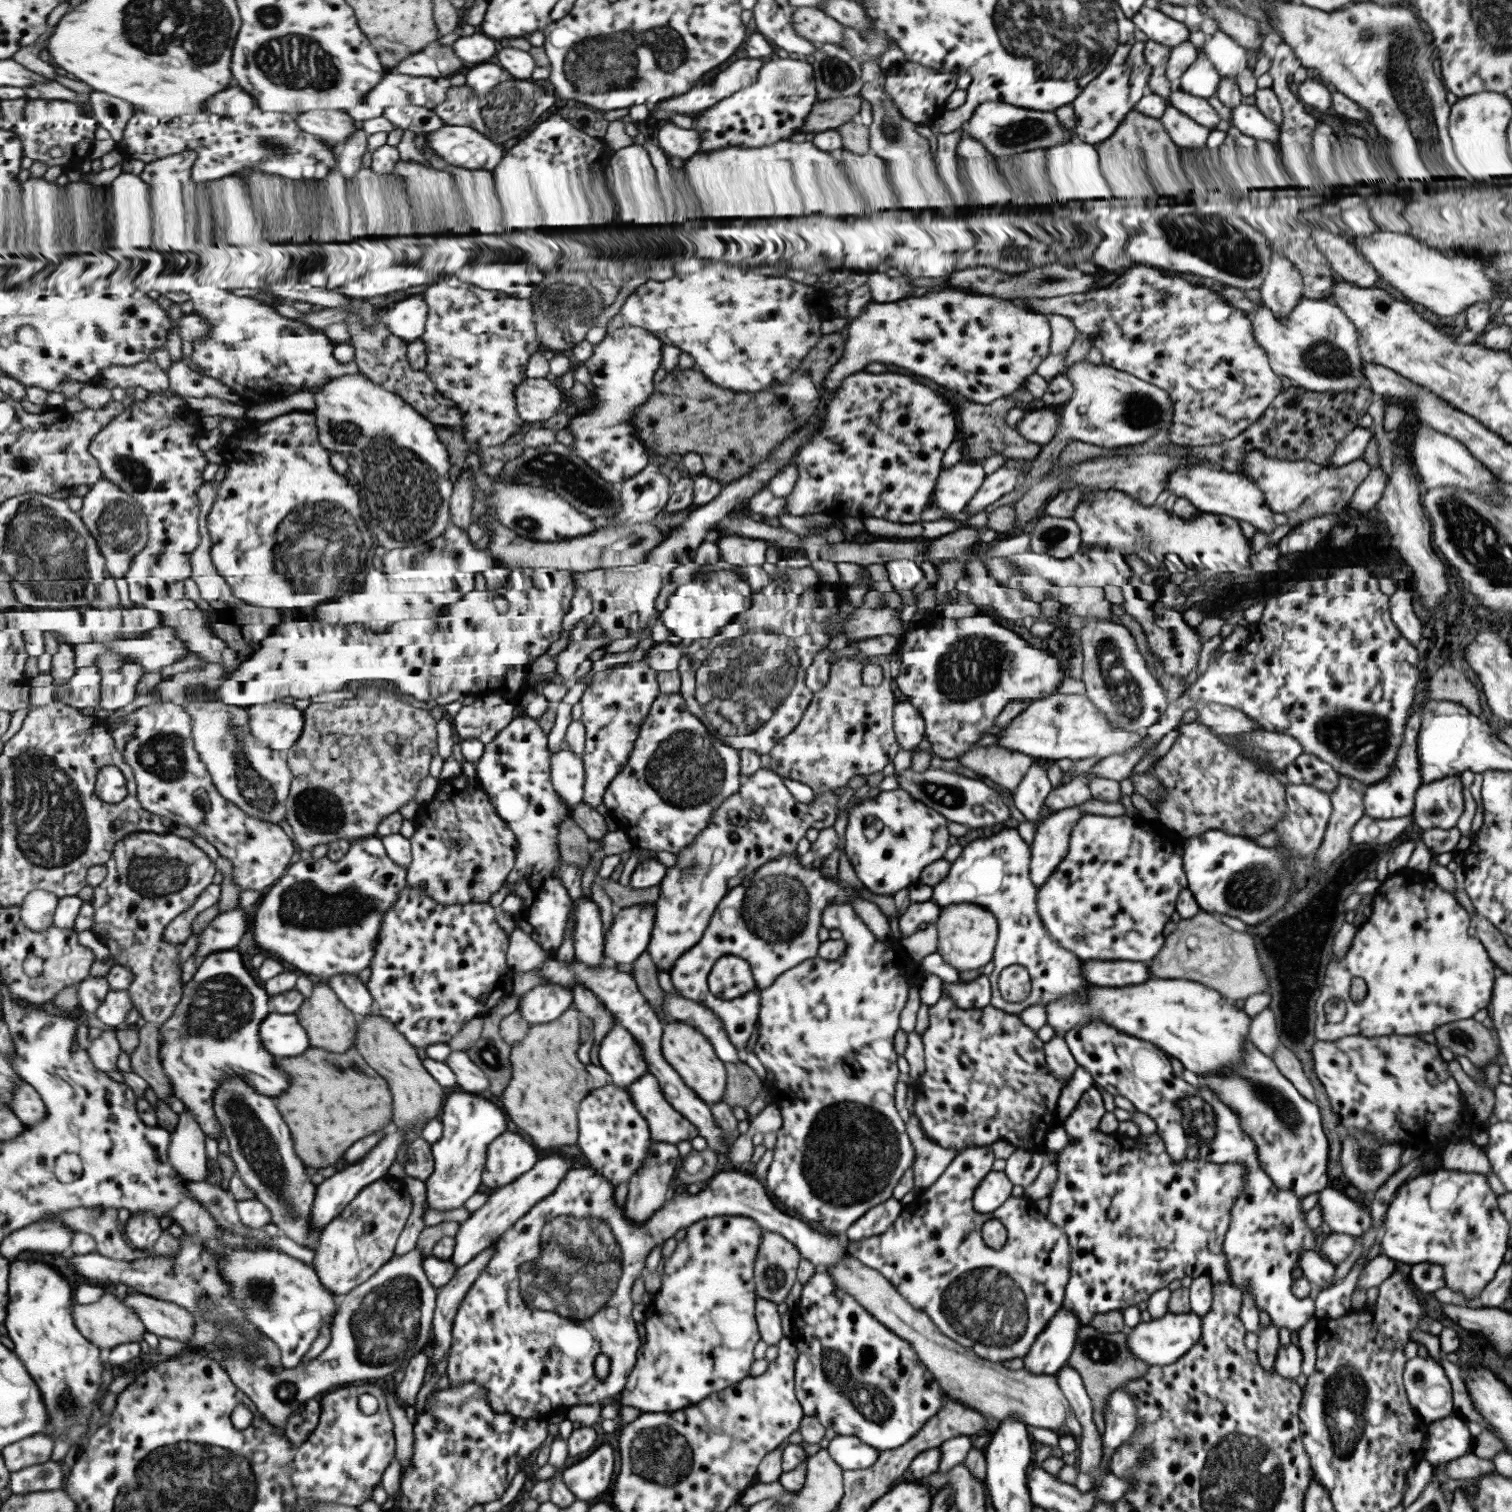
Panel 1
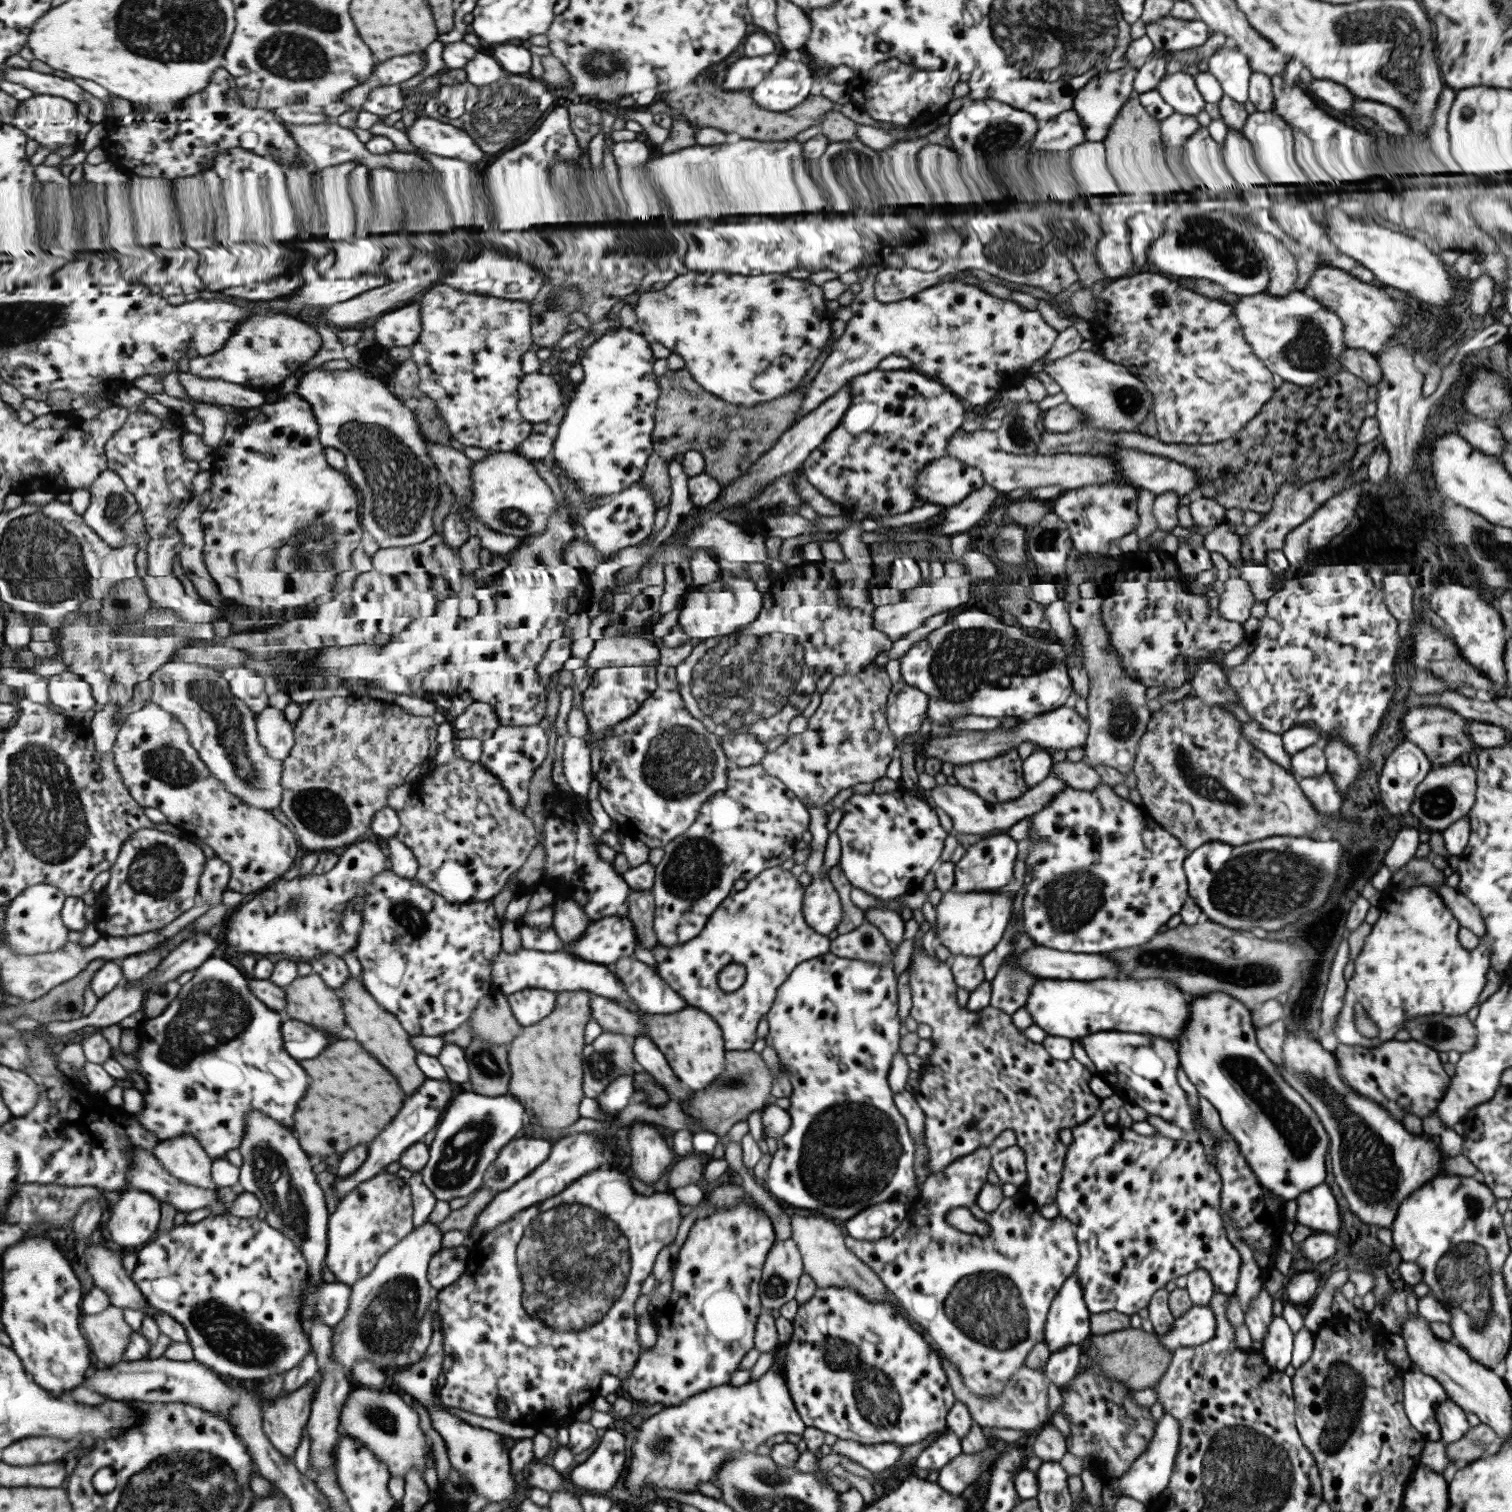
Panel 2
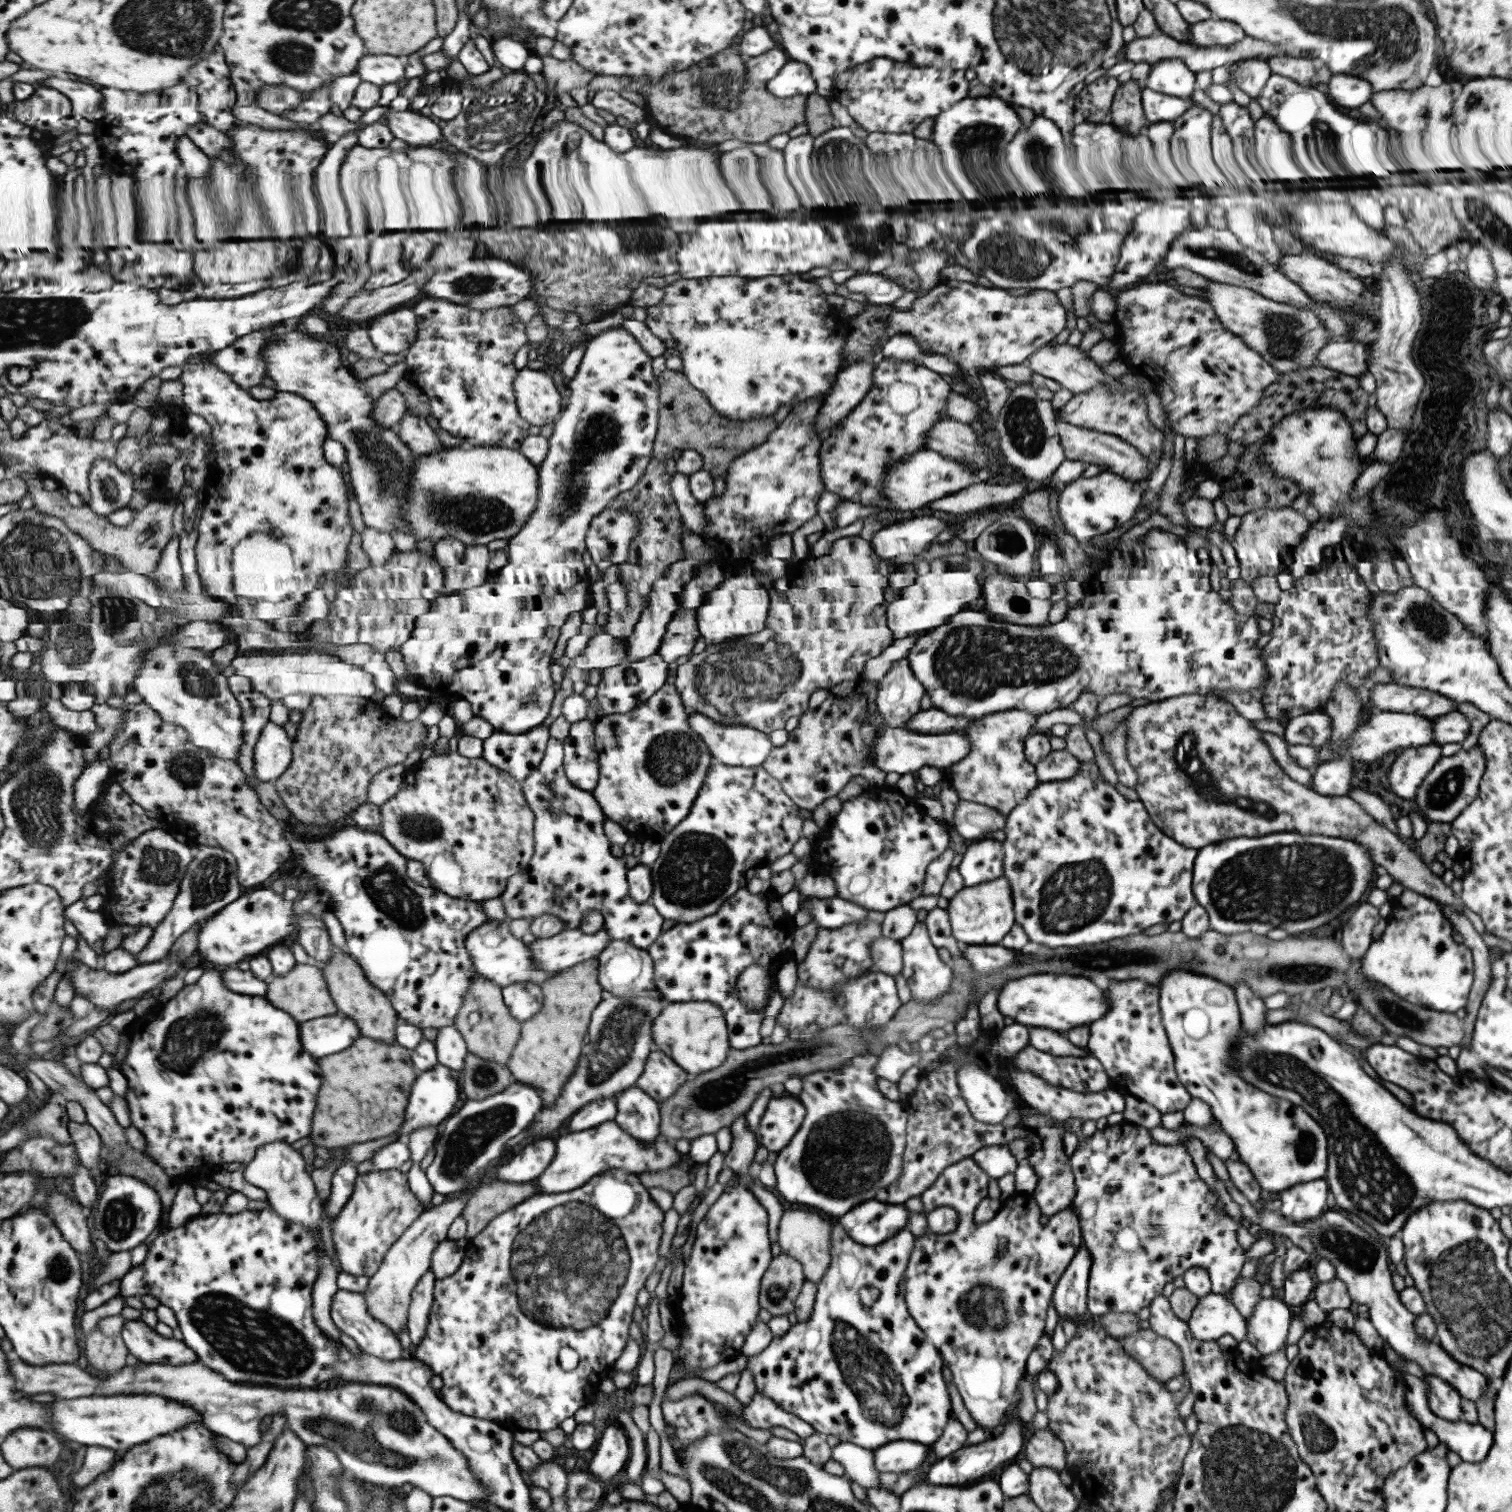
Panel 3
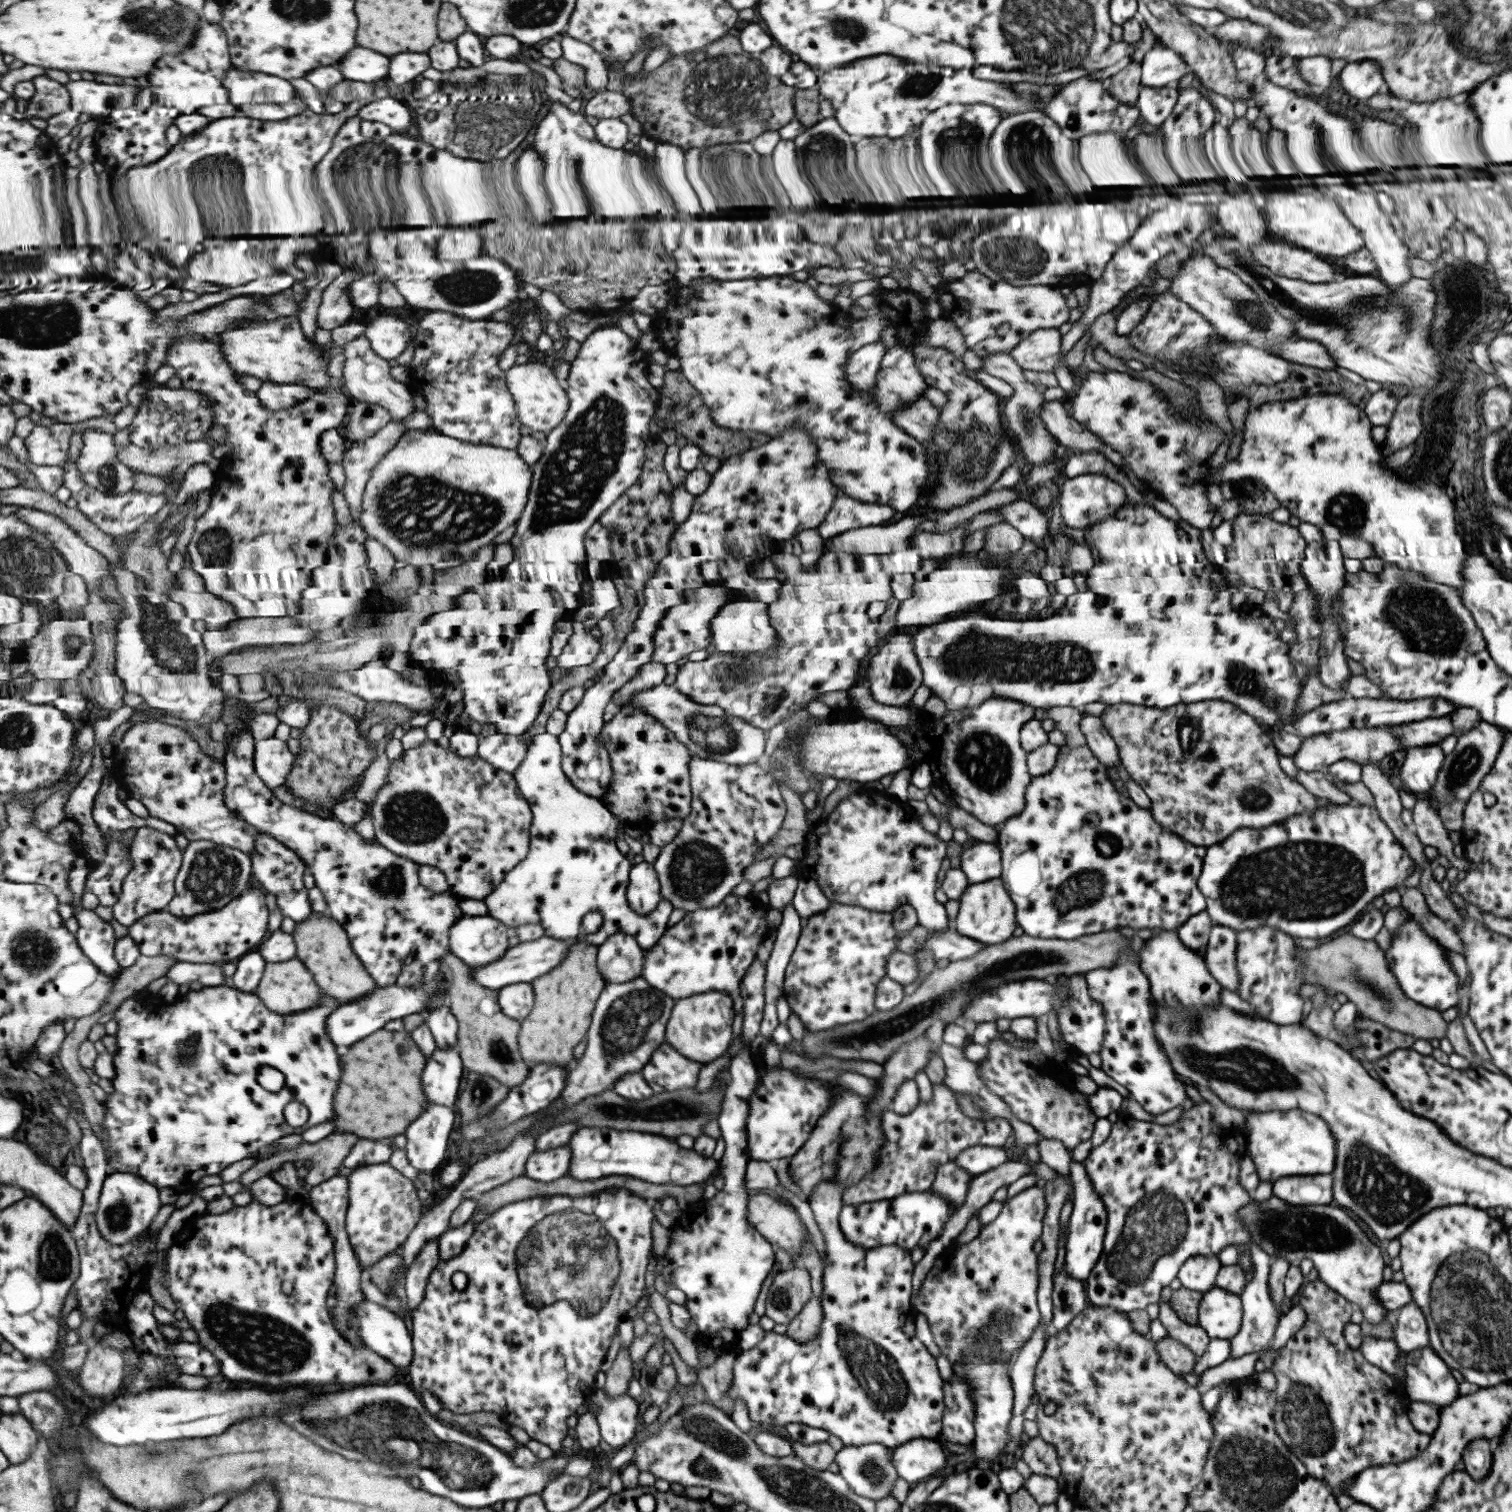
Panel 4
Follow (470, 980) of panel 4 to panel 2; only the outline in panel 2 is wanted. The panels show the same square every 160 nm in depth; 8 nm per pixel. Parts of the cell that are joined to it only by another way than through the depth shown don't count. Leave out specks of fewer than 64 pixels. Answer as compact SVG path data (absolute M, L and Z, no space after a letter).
M501 992L487 995L468 1023L472 1026L475 1039L482 1038L499 1046L509 1046L524 1029L515 1018L508 996Z

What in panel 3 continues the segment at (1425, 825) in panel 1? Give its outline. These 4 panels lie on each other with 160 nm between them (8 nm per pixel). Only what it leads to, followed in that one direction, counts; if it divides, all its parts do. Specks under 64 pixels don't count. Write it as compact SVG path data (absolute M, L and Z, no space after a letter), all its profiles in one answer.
M1477 745L1470 750L1459 750L1451 756L1440 756L1421 784L1417 787L1413 802L1416 813L1427 822L1450 823L1459 816L1467 804L1470 804L1478 793L1478 784L1485 768L1483 753Z

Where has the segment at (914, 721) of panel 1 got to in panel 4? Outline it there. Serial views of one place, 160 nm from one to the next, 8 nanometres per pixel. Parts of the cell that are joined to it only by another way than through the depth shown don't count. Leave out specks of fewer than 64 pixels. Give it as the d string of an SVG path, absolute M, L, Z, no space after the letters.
M895 630L873 654L868 662L865 673L867 673L867 684L865 688L871 694L871 698L879 704L893 707L906 707L911 700L915 690L922 684L921 669L917 664L911 638L905 631Z

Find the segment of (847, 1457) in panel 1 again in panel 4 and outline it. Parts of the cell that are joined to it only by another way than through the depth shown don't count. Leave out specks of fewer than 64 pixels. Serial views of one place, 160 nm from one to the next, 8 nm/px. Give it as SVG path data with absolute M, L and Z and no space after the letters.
M911 1439L891 1448L891 1450L890 1461L895 1467L898 1478L905 1480L910 1485L929 1478L945 1465L945 1454L935 1439Z

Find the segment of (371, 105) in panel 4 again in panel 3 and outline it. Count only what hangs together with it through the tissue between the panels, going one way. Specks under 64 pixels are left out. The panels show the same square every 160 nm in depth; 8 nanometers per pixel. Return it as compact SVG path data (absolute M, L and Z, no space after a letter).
M389 109L382 116L386 118L393 134L413 147L449 147L444 140L440 125L421 112Z

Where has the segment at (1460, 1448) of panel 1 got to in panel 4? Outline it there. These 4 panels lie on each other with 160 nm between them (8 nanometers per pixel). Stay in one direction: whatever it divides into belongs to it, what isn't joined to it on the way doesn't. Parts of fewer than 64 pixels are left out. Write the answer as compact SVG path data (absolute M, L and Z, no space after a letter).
M1429 1345L1406 1353L1404 1384L1406 1397L1410 1402L1431 1404L1438 1409L1451 1404L1458 1397L1458 1382L1452 1377L1451 1369L1435 1354L1435 1351Z

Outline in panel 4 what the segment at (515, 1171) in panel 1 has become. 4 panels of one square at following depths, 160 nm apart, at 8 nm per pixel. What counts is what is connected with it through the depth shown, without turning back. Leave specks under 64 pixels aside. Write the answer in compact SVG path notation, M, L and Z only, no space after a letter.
M571 1148L539 1150L527 1160L525 1177L540 1182L553 1182L567 1176L571 1168Z

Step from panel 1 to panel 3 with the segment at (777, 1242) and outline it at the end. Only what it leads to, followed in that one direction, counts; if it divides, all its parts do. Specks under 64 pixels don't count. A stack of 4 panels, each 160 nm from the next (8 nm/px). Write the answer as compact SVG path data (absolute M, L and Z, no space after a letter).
M784 1252L772 1257L761 1276L758 1305L771 1314L766 1325L773 1337L783 1336L790 1327L786 1315L794 1312L794 1302L803 1287L801 1265Z

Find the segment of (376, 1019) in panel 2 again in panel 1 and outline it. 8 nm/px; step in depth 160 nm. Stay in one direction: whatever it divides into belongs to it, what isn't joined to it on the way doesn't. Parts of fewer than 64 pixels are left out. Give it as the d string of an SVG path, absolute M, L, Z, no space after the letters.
M375 1014L359 1019L356 1047L363 1058L390 1084L394 1096L393 1122L406 1136L406 1140L397 1153L397 1161L405 1164L407 1152L410 1151L411 1145L421 1137L421 1130L424 1124L427 1124L427 1120L439 1119L437 1114L442 1112L449 1093L445 1092L446 1087L439 1084L439 1081L426 1069L426 1065L417 1054L417 1047L384 1016Z

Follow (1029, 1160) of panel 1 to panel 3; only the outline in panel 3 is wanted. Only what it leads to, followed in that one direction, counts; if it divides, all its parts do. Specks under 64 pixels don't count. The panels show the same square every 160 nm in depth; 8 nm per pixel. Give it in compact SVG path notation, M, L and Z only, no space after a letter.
M1003 1145L981 1148L970 1158L987 1177L993 1179L1001 1178L1005 1174L1014 1174L1015 1167L1018 1166L1015 1157L1011 1155L1011 1150Z

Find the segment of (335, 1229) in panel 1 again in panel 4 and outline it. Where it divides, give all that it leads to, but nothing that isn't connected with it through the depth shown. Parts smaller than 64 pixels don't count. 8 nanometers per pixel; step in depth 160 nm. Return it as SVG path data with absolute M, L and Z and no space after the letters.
M388 1163L356 1168L348 1178L350 1203L346 1216L346 1229L360 1258L361 1266L364 1270L369 1270L390 1252L401 1248L409 1235L415 1230L415 1227L419 1225L421 1210L423 1210L421 1199L424 1194L417 1194L415 1184Z

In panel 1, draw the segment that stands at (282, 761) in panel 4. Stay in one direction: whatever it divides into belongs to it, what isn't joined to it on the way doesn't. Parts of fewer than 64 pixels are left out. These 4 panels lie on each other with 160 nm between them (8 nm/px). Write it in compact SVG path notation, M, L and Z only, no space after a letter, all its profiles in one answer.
M274 701L247 708L250 728L259 744L283 754L293 749L306 728L306 714L293 704Z

